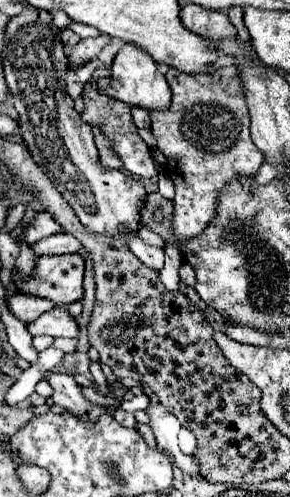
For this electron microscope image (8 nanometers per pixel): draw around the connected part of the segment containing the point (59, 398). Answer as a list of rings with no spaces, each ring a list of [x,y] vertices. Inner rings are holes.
[[[45,371],[43,379],[53,387],[53,403],[65,407],[69,413],[73,413],[75,417],[83,419],[83,421],[97,421],[97,417],[101,413],[105,413],[105,409],[89,403],[83,395],[81,395],[81,387],[77,385],[77,381],[73,379],[73,375],[67,373],[55,373],[55,371]]]

